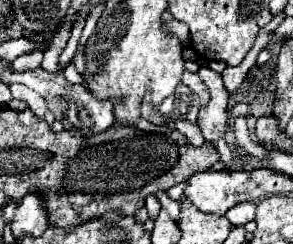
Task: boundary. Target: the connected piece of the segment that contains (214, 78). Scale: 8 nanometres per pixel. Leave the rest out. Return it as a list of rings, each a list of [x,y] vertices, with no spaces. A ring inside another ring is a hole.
[[[202,66],[198,70],[198,76],[210,92],[210,102],[204,110],[200,110],[198,124],[202,128],[206,142],[214,144],[216,150],[220,152],[220,162],[224,164],[224,170],[232,172],[234,156],[232,156],[228,144],[224,142],[224,132],[226,132],[226,122],[228,122],[228,90],[224,88],[222,76],[208,66]]]

